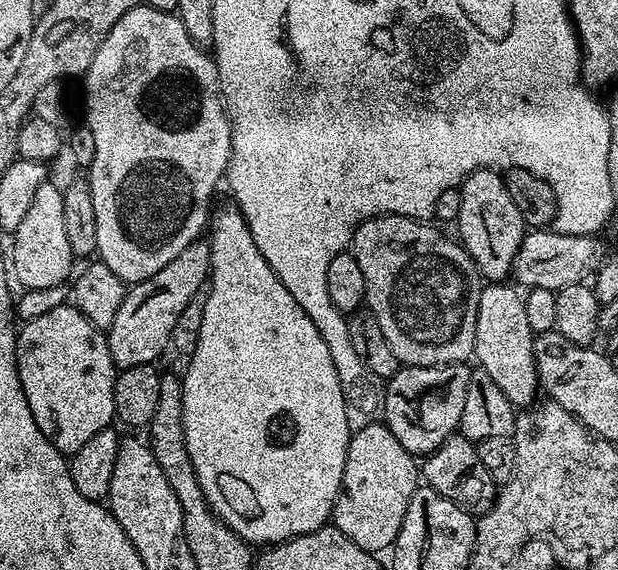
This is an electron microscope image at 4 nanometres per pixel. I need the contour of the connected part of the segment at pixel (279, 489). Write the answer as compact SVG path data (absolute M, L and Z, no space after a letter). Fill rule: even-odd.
M227 202L213 209L209 219L209 225L214 225L214 240L210 244L210 275L208 277L210 293L208 294L208 302L204 302L204 318L200 321L200 342L196 346L196 350L190 357L186 368L186 373L181 373L182 382L182 405L184 406L184 442L188 442L188 458L192 458L192 466L196 470L196 478L200 478L200 486L206 495L206 501L210 503L210 509L215 512L222 521L247 544L251 546L273 546L282 544L286 540L291 540L297 536L303 536L309 532L316 531L317 528L327 527L328 521L334 515L334 502L338 498L338 492L342 488L342 475L344 474L344 462L348 454L348 446L350 445L351 431L348 426L348 414L344 414L344 390L340 390L340 378L336 378L336 365L332 363L332 354L328 354L328 345L324 342L324 338L320 338L320 330L316 326L312 326L312 318L308 318L308 314L304 314L304 310L300 310L300 302L296 302L296 298L292 298L292 294L288 294L288 290L284 290L284 282L280 282L280 278L276 278L276 274L272 270L272 266L268 266L268 262L264 262L264 254L260 254L260 250L256 246L256 242L252 242L252 234L246 225L246 219L242 216L242 212L237 204Z

